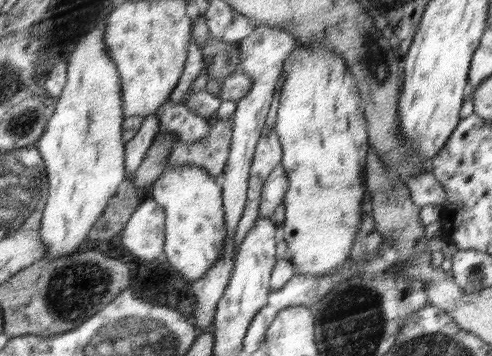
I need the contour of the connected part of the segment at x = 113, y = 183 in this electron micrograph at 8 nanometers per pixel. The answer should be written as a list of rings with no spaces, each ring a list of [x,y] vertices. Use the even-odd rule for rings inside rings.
[[[103,17],[101,23],[97,27],[91,27],[85,39],[81,39],[71,51],[67,59],[67,84],[57,99],[53,117],[47,122],[42,137],[35,145],[45,161],[46,177],[49,177],[50,183],[49,201],[46,203],[42,225],[39,228],[39,235],[42,236],[43,245],[47,249],[45,258],[59,259],[71,255],[81,243],[87,241],[89,231],[93,229],[93,225],[101,217],[125,177],[121,83],[117,67],[111,61],[106,44],[103,43],[106,27],[107,17]]]

